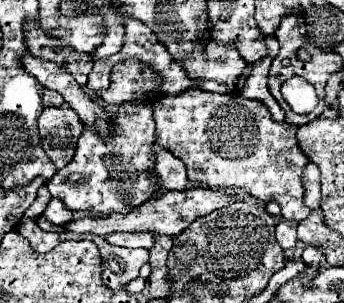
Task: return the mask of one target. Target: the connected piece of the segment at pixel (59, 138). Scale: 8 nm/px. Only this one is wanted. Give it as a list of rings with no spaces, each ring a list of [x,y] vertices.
[[[46,107],[38,119],[42,149],[48,153],[56,169],[70,163],[84,125],[70,107]]]

